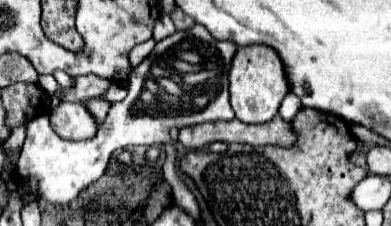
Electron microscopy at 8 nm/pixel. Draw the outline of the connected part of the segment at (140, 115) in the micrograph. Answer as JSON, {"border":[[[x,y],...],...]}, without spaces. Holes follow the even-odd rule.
{"border":[[[193,24],[187,30],[179,30],[173,36],[167,36],[165,40],[157,42],[155,50],[151,56],[147,56],[133,72],[127,82],[127,96],[121,102],[115,102],[109,108],[109,114],[105,122],[99,126],[95,138],[89,140],[73,141],[63,140],[55,134],[55,130],[49,126],[49,114],[39,114],[27,124],[27,138],[21,148],[21,158],[17,166],[17,180],[27,182],[29,178],[39,180],[39,196],[43,196],[51,204],[69,204],[73,202],[83,188],[87,188],[91,182],[103,176],[107,162],[115,150],[123,150],[127,146],[153,146],[153,144],[174,144],[170,138],[171,128],[185,128],[185,126],[195,126],[203,122],[213,122],[213,120],[233,120],[235,114],[229,106],[229,66],[235,56],[237,44],[231,40],[215,40],[205,26]],[[177,60],[183,60],[187,64],[193,64],[193,72],[185,72],[181,76],[181,70],[177,68]],[[187,78],[199,78],[199,84],[191,84]]]}

